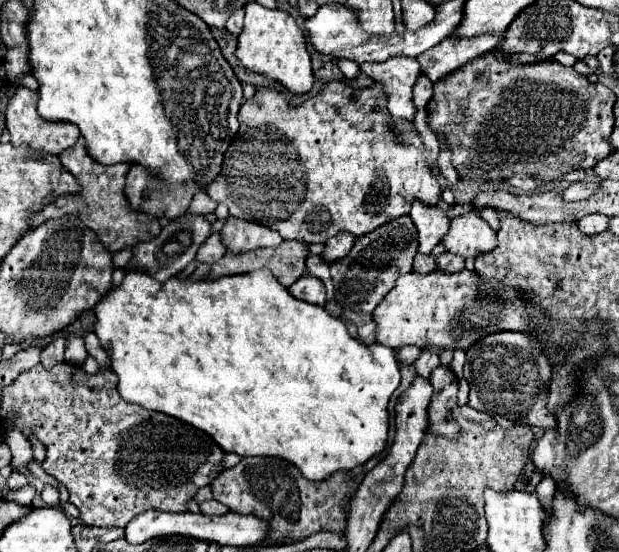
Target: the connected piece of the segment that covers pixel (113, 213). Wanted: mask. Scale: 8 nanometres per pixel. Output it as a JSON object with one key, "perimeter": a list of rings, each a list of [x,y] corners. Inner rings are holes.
{"perimeter":[[[80,137],[76,141],[76,145],[70,147],[70,153],[68,153],[68,149],[62,151],[60,159],[64,165],[68,165],[72,175],[78,179],[80,195],[60,195],[52,203],[44,205],[40,211],[34,211],[30,215],[30,229],[38,227],[42,221],[48,221],[48,219],[54,219],[54,217],[60,217],[66,213],[80,213],[82,217],[86,217],[90,229],[94,229],[98,233],[102,243],[112,253],[158,235],[158,231],[160,231],[158,219],[152,215],[146,215],[142,211],[132,211],[132,207],[124,195],[124,181],[126,181],[126,173],[130,169],[128,163],[118,163],[118,165],[110,165],[110,167],[96,163],[84,147],[84,137]]]}

